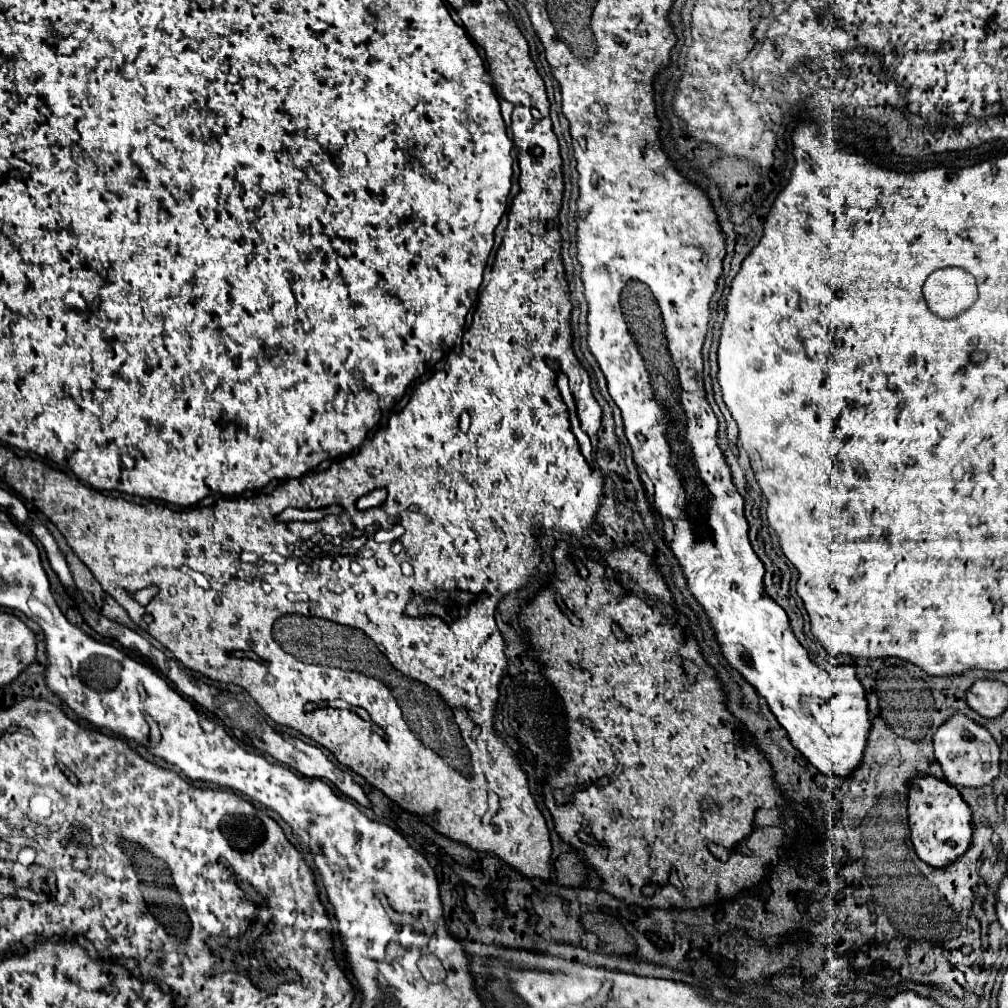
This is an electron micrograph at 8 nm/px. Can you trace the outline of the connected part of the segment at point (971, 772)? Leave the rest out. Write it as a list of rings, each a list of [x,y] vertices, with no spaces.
[[[954,714],[934,734],[936,760],[944,770],[944,778],[954,788],[982,788],[1000,774],[1000,748],[990,732],[964,714]]]

